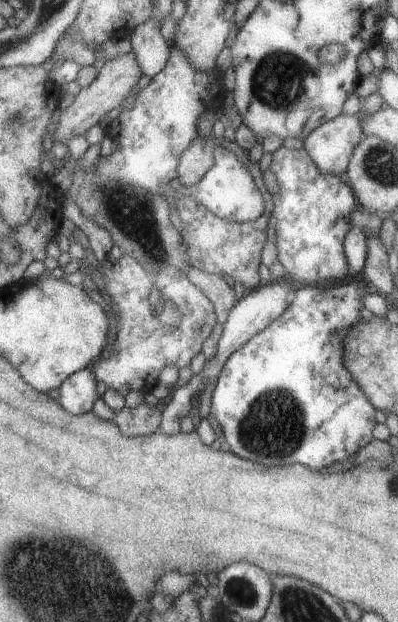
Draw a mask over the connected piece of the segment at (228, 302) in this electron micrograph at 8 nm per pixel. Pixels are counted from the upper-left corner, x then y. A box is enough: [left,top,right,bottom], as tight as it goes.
[182,265,236,324]

